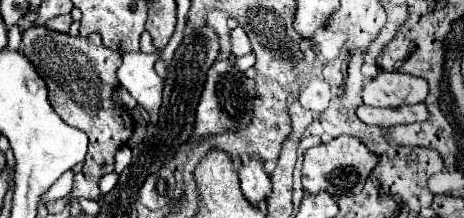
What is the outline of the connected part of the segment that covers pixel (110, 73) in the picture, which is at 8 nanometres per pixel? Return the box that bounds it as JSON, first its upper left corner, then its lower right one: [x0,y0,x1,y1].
[22,26,134,200]

